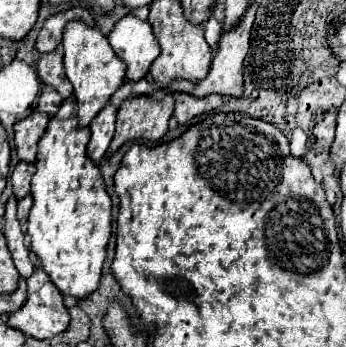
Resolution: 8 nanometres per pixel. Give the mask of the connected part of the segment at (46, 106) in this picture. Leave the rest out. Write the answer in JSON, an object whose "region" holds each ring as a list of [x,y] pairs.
{"region":[[[42,86],[42,92],[40,92],[40,98],[38,98],[36,110],[38,110],[38,112],[44,112],[44,114],[48,114],[48,116],[52,116],[52,114],[58,112],[60,102],[62,102],[62,98],[60,98],[60,94],[58,94],[54,88]]]}

